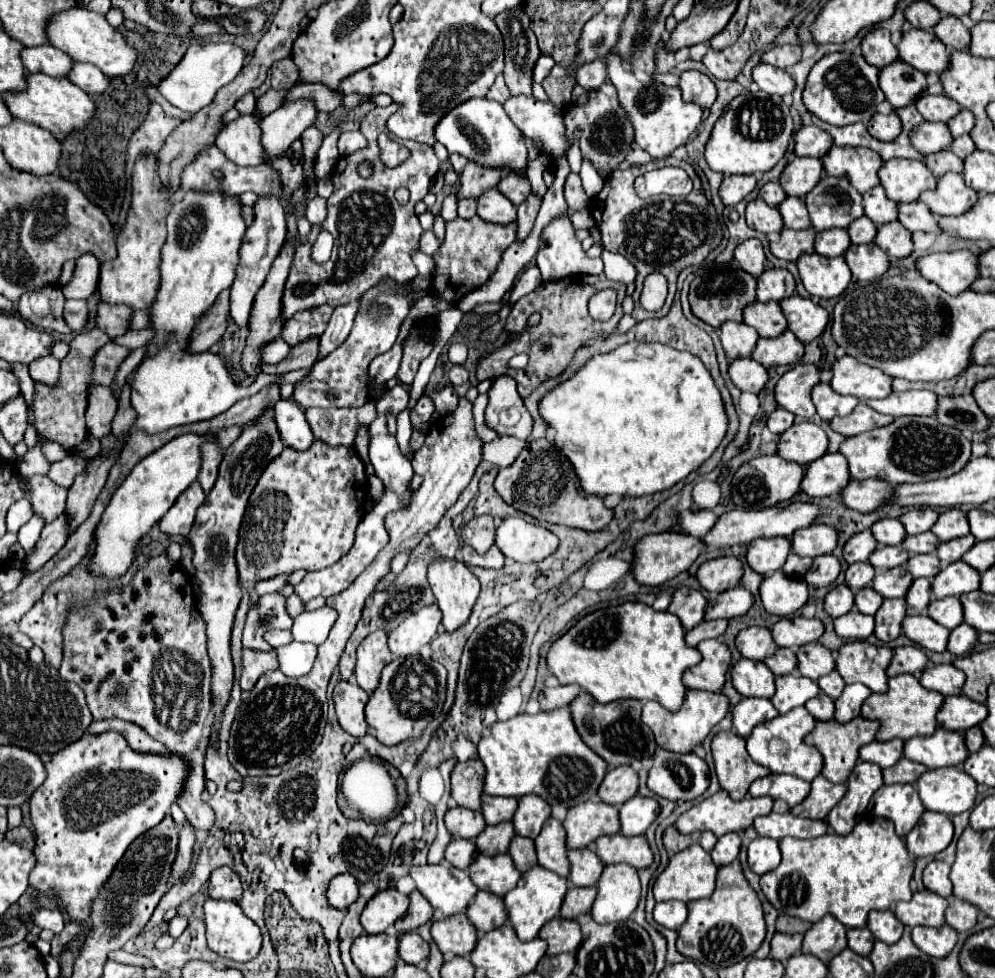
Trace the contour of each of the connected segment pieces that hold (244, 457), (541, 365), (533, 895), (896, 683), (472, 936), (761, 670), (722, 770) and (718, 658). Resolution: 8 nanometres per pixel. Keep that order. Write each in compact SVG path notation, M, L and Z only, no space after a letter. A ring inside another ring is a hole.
M272 410L258 418L258 424L246 428L242 436L228 446L224 452L220 474L206 496L204 504L198 508L196 522L188 534L188 542L192 546L192 564L194 564L194 580L198 584L198 610L202 620L206 622L206 646L208 656L212 662L212 716L208 722L208 744L212 748L218 746L218 730L224 714L224 706L230 700L232 684L234 684L234 662L230 650L230 636L232 624L242 600L242 592L238 586L238 568L236 568L236 544L238 544L238 530L244 518L244 510L248 498L260 480L262 472L266 470L272 458L280 456L284 444L280 442L280 434L276 434L276 422L272 418Z
M582 274L582 276L572 276L572 278L562 278L562 280L552 280L552 282L540 284L534 292L522 296L514 304L514 308L512 308L512 312L506 320L506 332L508 334L510 332L520 332L520 338L516 338L516 342L504 344L496 352L492 352L484 360L480 360L478 372L476 372L478 382L482 382L486 378L498 378L498 376L504 376L504 374L514 376L514 370L508 366L508 360L514 354L520 354L520 352L530 354L530 360L538 360L538 386L544 380L552 380L552 378L560 376L568 368L568 364L572 362L572 356L578 348L588 346L590 342L616 332L618 322L624 314L622 312L624 296L626 296L626 284L612 282L604 274L598 274L598 276ZM604 288L614 288L618 292L618 306L616 306L616 314L608 322L596 322L588 314L588 300ZM534 312L542 314L542 322L536 330L526 330L528 316L534 314Z
M534 866L532 870L528 870L528 874L522 874L518 886L504 896L508 918L520 940L534 940L538 936L540 928L548 920L558 916L566 888L568 888L566 878L560 878L558 874L552 874L550 870L546 870L542 866Z
M900 674L888 680L888 692L886 694L872 694L864 706L862 716L868 720L878 720L880 730L876 738L880 742L888 742L892 738L914 738L914 736L930 736L936 728L936 714L940 706L944 704L944 696L940 692L932 692L920 686L920 682L912 674Z
M456 914L456 918L442 918L432 922L432 938L442 954L468 956L476 946L478 932L464 914Z
M742 658L732 668L732 684L742 696L772 698L774 696L774 674L760 660Z
M732 730L718 732L712 740L712 754L720 786L732 800L742 800L756 778L768 776L766 766L756 764L746 752L746 740L738 738Z
M704 640L698 644L702 662L684 674L684 686L708 692L720 692L726 682L726 672L732 662L732 654L724 642Z

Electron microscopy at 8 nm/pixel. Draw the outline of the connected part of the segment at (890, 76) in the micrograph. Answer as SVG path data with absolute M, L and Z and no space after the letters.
M902 60L880 70L880 88L886 100L898 110L914 104L926 90L926 76Z

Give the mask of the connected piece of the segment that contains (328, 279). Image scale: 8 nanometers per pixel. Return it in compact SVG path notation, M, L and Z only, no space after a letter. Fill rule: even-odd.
M390 104L386 108L374 108L370 114L366 114L360 132L366 136L368 148L356 150L350 156L340 156L334 166L334 172L330 176L334 192L328 198L328 218L322 224L322 228L334 236L332 258L326 264L314 264L310 260L310 246L314 244L320 228L312 228L306 240L296 236L294 258L282 294L284 320L294 316L296 312L314 306L348 304L360 298L372 286L376 286L384 274L392 276L396 282L410 282L418 274L412 262L412 254L418 250L418 242L424 230L414 214L414 206L428 194L432 178L438 174L440 160L428 144L420 144L414 140L398 140L398 144L410 148L412 156L398 168L388 168L386 164L382 164L376 138L380 132L388 132L386 120L398 108L398 104ZM362 160L370 160L374 164L374 174L370 180L358 176L356 168ZM400 186L406 186L410 192L410 202L406 206L400 206L394 200L394 192Z

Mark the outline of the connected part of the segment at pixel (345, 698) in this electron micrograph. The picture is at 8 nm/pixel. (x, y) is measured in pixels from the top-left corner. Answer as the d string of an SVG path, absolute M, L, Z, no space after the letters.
M340 682L334 688L334 704L336 704L336 716L340 726L360 738L368 734L368 724L364 720L364 706L368 702L368 694L350 682Z

